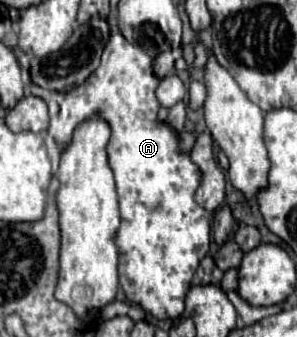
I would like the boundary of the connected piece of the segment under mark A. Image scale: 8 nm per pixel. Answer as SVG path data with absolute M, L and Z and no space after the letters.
M119 30L111 32L109 44L103 50L103 58L99 68L77 88L67 92L41 90L31 82L33 96L43 96L49 106L51 126L49 136L57 142L59 150L65 150L73 138L73 132L79 124L101 118L111 126L111 138L107 144L107 160L115 176L117 196L119 196L119 212L121 226L115 232L115 244L119 248L119 284L129 302L141 306L147 314L157 320L177 320L183 314L185 294L191 288L191 278L201 262L201 258L209 252L211 238L211 220L213 214L203 210L195 202L195 190L201 184L201 170L191 162L191 156L179 152L177 134L165 124L157 120L159 100L155 98L155 88L159 78L153 74L153 58L127 42Z

